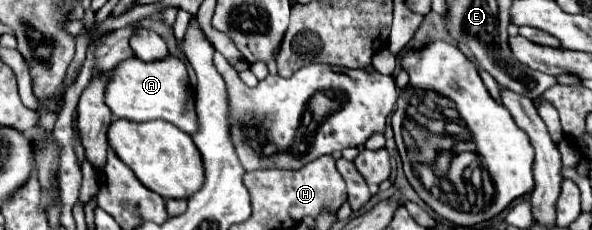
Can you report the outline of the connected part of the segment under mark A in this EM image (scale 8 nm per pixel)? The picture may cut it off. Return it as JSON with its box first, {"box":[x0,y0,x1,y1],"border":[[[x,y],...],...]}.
{"box":[105,55,199,135],"border":[[[173,55],[153,63],[143,63],[137,57],[123,61],[109,79],[105,91],[105,103],[119,119],[129,119],[129,121],[163,119],[189,135],[197,133],[199,127],[199,117],[193,107],[195,101],[193,101],[193,89],[189,85],[187,67],[179,57]]]}

